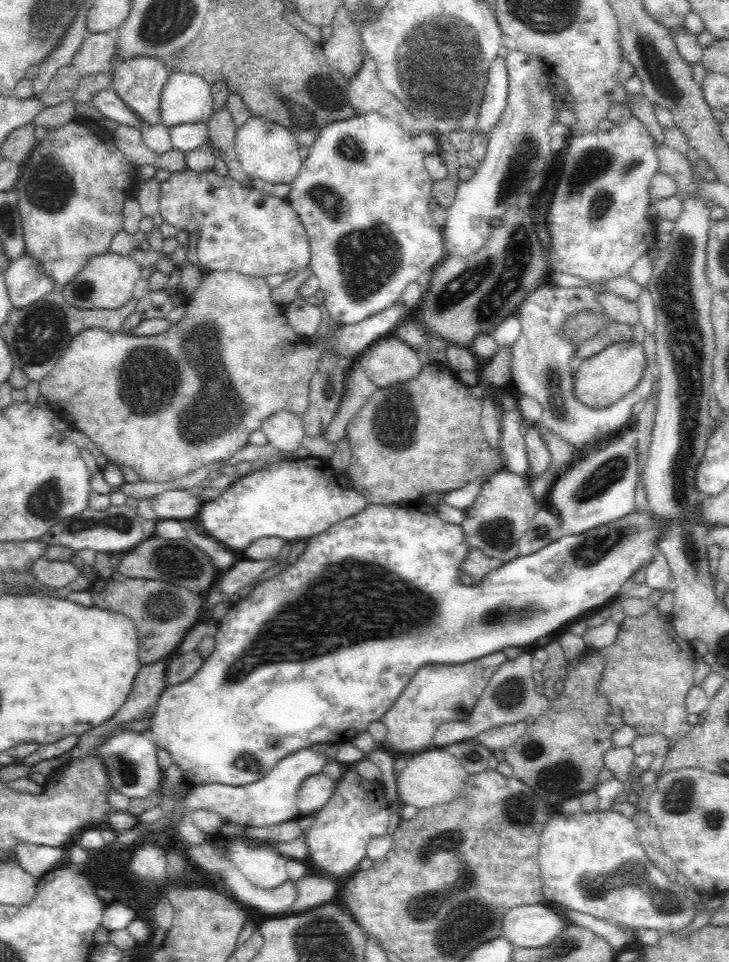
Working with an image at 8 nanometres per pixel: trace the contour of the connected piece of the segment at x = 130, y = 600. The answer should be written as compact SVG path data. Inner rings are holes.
M116 570L110 578L97 579L88 590L96 607L119 612L132 619L139 640L139 659L143 664L152 664L174 653L189 628L200 622L204 606L198 593L184 587L160 580L126 577Z

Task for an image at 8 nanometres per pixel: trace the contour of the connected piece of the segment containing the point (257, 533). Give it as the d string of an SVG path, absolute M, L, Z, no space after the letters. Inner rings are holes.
M302 458L300 460L278 461L266 465L260 472L240 477L216 500L202 504L195 521L206 533L213 536L228 550L243 550L260 537L280 537L286 541L308 538L324 532L339 520L354 516L367 508L366 498L353 488L344 488L337 481L336 473L328 460Z

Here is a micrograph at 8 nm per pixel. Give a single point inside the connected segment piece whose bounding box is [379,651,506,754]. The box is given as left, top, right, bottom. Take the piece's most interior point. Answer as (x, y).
(438, 693)

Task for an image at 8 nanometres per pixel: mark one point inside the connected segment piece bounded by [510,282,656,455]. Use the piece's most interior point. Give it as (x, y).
(540, 367)

